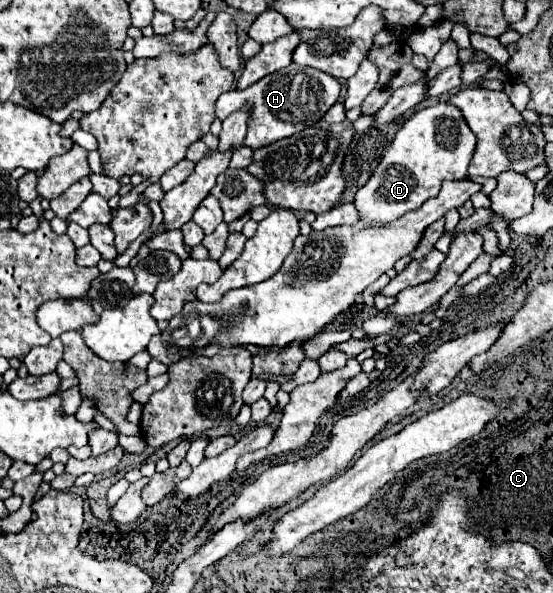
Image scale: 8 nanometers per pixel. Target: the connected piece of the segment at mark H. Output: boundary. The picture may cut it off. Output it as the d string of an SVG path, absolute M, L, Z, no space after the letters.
M291 64L275 74L269 74L267 78L261 78L247 90L223 92L217 98L215 116L219 120L225 120L237 108L241 108L243 104L249 104L251 114L247 120L249 130L245 136L245 144L249 148L257 150L257 148L263 148L277 140L289 138L289 136L317 124L325 116L325 112L337 102L339 94L341 94L341 84L333 76L329 76L321 70L315 70L315 68Z

